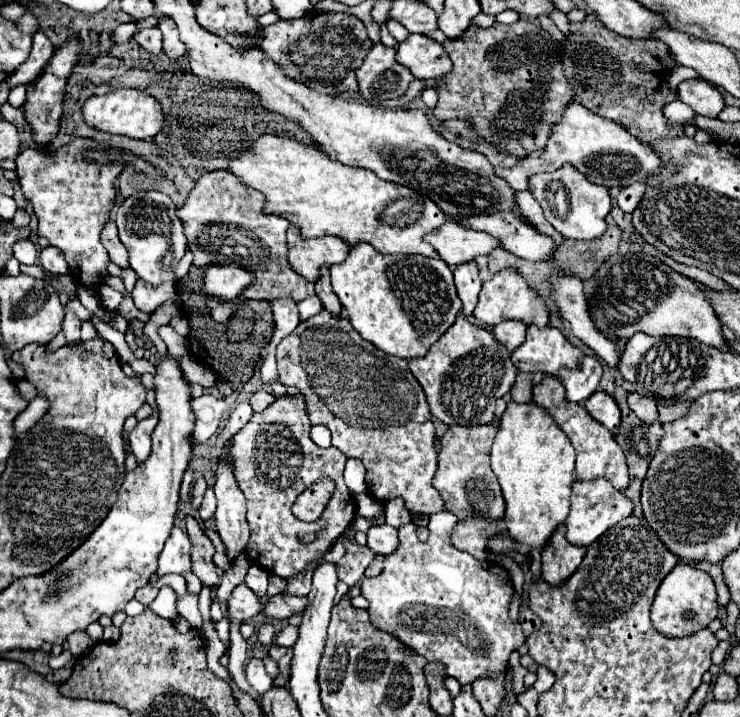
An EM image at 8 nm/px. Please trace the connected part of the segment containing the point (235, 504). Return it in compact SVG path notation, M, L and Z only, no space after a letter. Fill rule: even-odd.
M230 444L224 446L220 464L218 464L218 478L214 482L214 494L218 500L218 510L214 514L216 522L216 532L220 534L220 540L226 548L226 556L230 562L234 562L240 552L244 552L250 530L246 524L246 502L244 494L240 492L236 478L232 474L232 468L224 460L230 450ZM226 462L226 464L224 464Z

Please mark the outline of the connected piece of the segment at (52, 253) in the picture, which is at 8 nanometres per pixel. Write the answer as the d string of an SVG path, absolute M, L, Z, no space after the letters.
M54 246L42 248L38 260L40 260L40 266L50 274L70 274L70 268L64 260L64 254Z

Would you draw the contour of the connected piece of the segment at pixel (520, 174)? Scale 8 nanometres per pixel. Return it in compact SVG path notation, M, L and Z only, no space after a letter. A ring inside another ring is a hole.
M572 102L568 104L568 108L564 108L564 116L560 118L560 122L552 126L542 154L532 152L514 168L496 166L496 174L500 174L500 178L504 178L514 188L514 192L522 192L528 188L528 178L532 174L554 172L564 164L572 164L574 168L578 168L578 172L588 176L588 180L606 188L624 188L634 182L644 182L648 176L660 172L660 160L648 144L640 142L620 124L604 120L582 104Z

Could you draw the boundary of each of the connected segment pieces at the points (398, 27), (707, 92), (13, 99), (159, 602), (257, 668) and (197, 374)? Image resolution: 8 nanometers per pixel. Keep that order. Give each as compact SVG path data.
M388 20L386 24L388 24L390 34L396 38L396 42L404 42L404 40L410 36L410 34L408 34L408 30L404 30L404 26L402 26L402 24L398 24L398 22L394 22L394 20Z
M684 80L678 86L678 100L688 104L696 114L716 118L724 108L722 94L704 80Z
M16 86L10 90L10 96L8 96L8 104L14 106L14 108L20 108L26 100L26 86Z
M164 586L160 590L160 594L156 596L156 600L149 605L146 605L146 609L149 608L152 612L156 612L158 616L162 618L168 618L168 620L175 620L178 617L176 612L176 593L170 586Z
M252 658L246 664L246 676L248 676L250 686L254 686L260 694L264 694L264 692L268 692L268 688L272 688L272 676L266 672L260 658Z
M182 356L182 358L178 358L178 362L180 362L180 368L182 368L182 372L184 372L188 382L196 382L196 384L200 384L204 388L214 386L216 374L210 368L198 364L192 356Z

